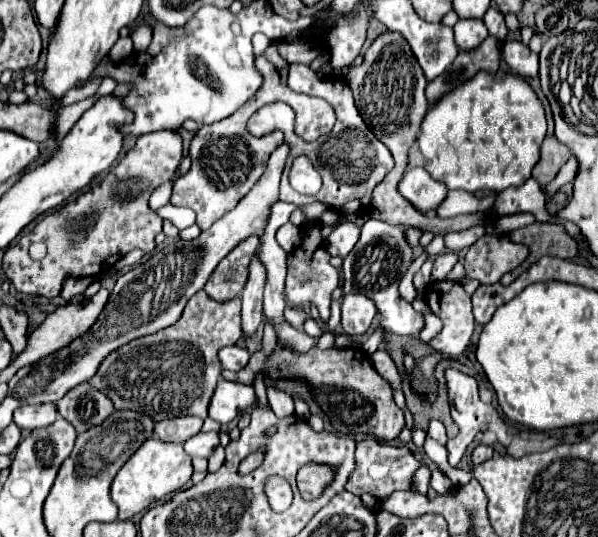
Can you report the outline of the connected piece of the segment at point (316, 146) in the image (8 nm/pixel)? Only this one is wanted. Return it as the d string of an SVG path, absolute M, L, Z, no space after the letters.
M291 64L289 66L289 78L287 84L291 90L295 92L303 92L303 94L313 94L319 98L325 98L337 112L337 122L333 126L333 130L327 136L321 136L315 142L305 142L303 138L299 138L295 134L295 114L291 108L287 108L287 104L281 102L271 102L263 108L259 108L251 118L249 118L249 132L255 136L263 136L269 134L271 130L283 130L285 132L285 140L291 146L291 160L299 158L299 156L307 156L313 166L317 168L317 172L323 178L323 188L319 190L317 196L295 196L291 184L289 184L289 172L283 172L283 180L281 180L281 200L283 202L295 202L295 204L305 204L305 202L313 202L313 200L321 200L327 202L331 208L335 208L341 214L353 214L353 212L369 212L371 206L371 192L373 188L387 176L389 168L393 168L393 156L387 150L387 146L383 142L379 142L375 138L375 134L365 126L363 118L359 116L359 110L355 108L355 100L353 94L347 86L347 82L343 78L325 78L319 80L315 76L315 72L305 66L305 64Z

